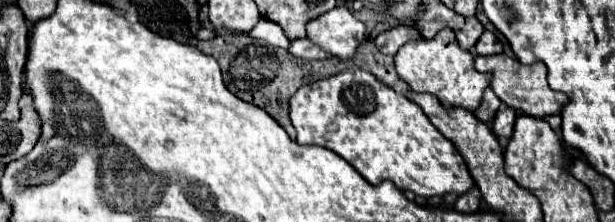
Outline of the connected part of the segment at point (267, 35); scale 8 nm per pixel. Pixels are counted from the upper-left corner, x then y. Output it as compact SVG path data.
M261 19L248 33L252 38L259 39L265 43L279 47L282 49L289 49L291 41L287 39L280 25L269 21L268 19Z

